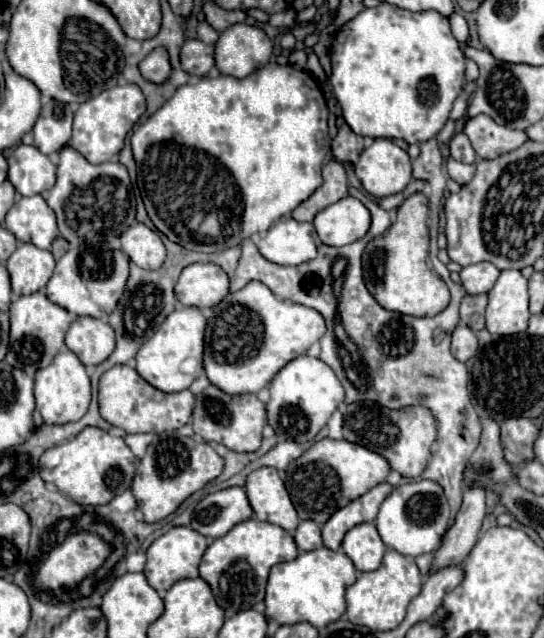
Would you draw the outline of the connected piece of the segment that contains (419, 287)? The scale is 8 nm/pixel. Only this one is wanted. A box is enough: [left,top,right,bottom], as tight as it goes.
[363,192,449,316]

